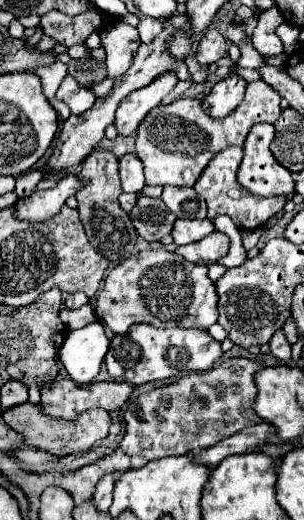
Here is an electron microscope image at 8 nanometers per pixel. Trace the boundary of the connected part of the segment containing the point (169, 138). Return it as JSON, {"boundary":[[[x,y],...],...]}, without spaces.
{"boundary":[[[263,80],[249,82],[243,102],[225,118],[207,116],[199,100],[157,106],[137,128],[137,156],[145,164],[145,182],[149,186],[193,186],[215,154],[229,146],[243,146],[253,124],[275,122],[281,112],[279,92]]]}

